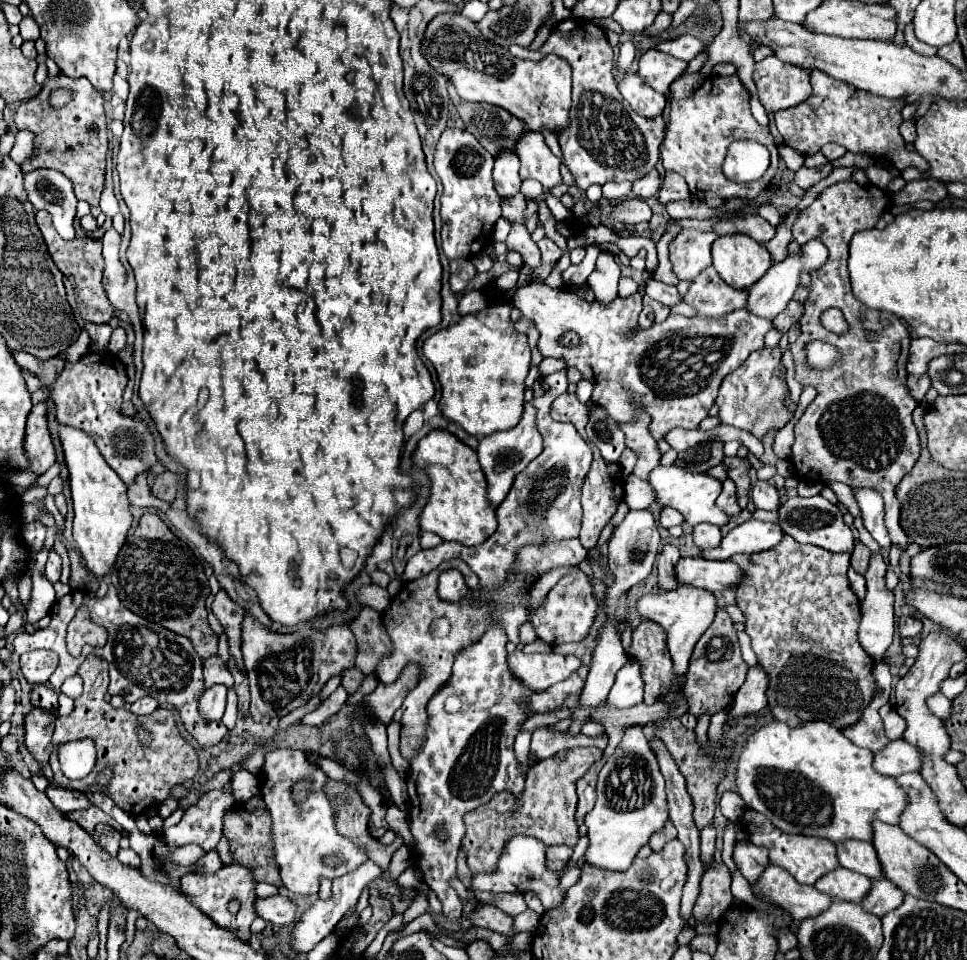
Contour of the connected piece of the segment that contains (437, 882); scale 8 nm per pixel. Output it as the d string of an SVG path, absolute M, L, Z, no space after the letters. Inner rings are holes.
M494 624L475 645L457 655L449 683L427 703L429 719L423 749L409 761L409 823L419 855L417 865L423 869L425 883L437 893L443 915L451 923L461 917L463 909L459 895L449 885L449 879L457 877L455 859L465 835L463 815L491 801L499 791L519 795L525 783L525 773L513 753L513 741L527 719L519 713L519 701L533 691L511 677L505 661L505 643L505 631ZM439 825L449 829L445 843L433 835L433 829Z

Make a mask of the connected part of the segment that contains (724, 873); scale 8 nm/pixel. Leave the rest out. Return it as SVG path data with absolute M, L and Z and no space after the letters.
M713 861L709 869L703 873L701 893L693 909L695 921L701 923L705 917L713 917L717 921L731 907L733 895L729 891L729 885L731 885L731 871L725 867L725 863Z

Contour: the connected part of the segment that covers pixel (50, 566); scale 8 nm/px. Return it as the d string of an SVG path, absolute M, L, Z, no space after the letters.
M51 549L51 555L45 565L45 577L55 585L59 581L59 575L61 575L61 557Z

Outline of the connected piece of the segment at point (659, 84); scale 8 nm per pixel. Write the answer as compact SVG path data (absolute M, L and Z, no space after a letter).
M651 49L639 59L639 75L661 95L669 93L669 85L683 75L687 69L687 61L679 61L669 53Z

